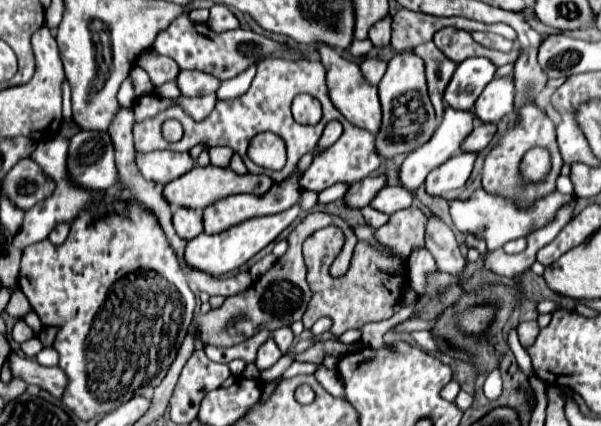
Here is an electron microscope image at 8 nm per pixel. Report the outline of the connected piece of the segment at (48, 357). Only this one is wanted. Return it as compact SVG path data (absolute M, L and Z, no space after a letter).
M43 348L43 350L37 354L37 362L39 362L41 366L57 366L57 354L55 354L55 350Z

